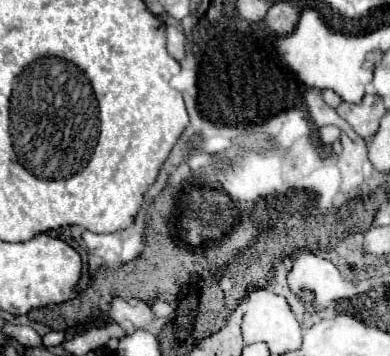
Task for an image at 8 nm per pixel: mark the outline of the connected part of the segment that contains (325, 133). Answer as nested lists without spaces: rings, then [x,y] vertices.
[[[322,126],[322,128],[320,128],[320,140],[322,140],[322,144],[326,144],[326,146],[334,144],[334,142],[338,140],[338,136],[340,136],[340,128],[338,128],[338,126]]]

